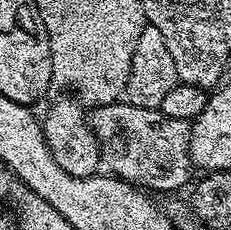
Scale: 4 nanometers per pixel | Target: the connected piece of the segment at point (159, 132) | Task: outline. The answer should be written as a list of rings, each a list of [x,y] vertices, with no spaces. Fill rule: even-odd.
[[[126,101],[105,103],[93,111],[96,112],[91,112],[90,122],[100,143],[100,158],[117,179],[126,179],[152,193],[176,191],[179,187],[189,186],[194,172],[193,161],[188,155],[192,136],[189,123],[166,117],[159,109],[142,109]]]

